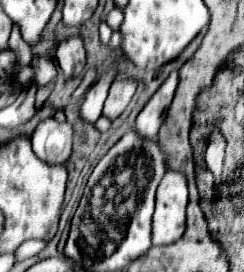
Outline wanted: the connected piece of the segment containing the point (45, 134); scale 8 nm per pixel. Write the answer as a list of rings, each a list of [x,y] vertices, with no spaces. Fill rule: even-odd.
[[[49,117],[37,125],[31,137],[33,153],[49,165],[61,165],[73,153],[73,135],[75,129],[69,123],[59,123]]]

